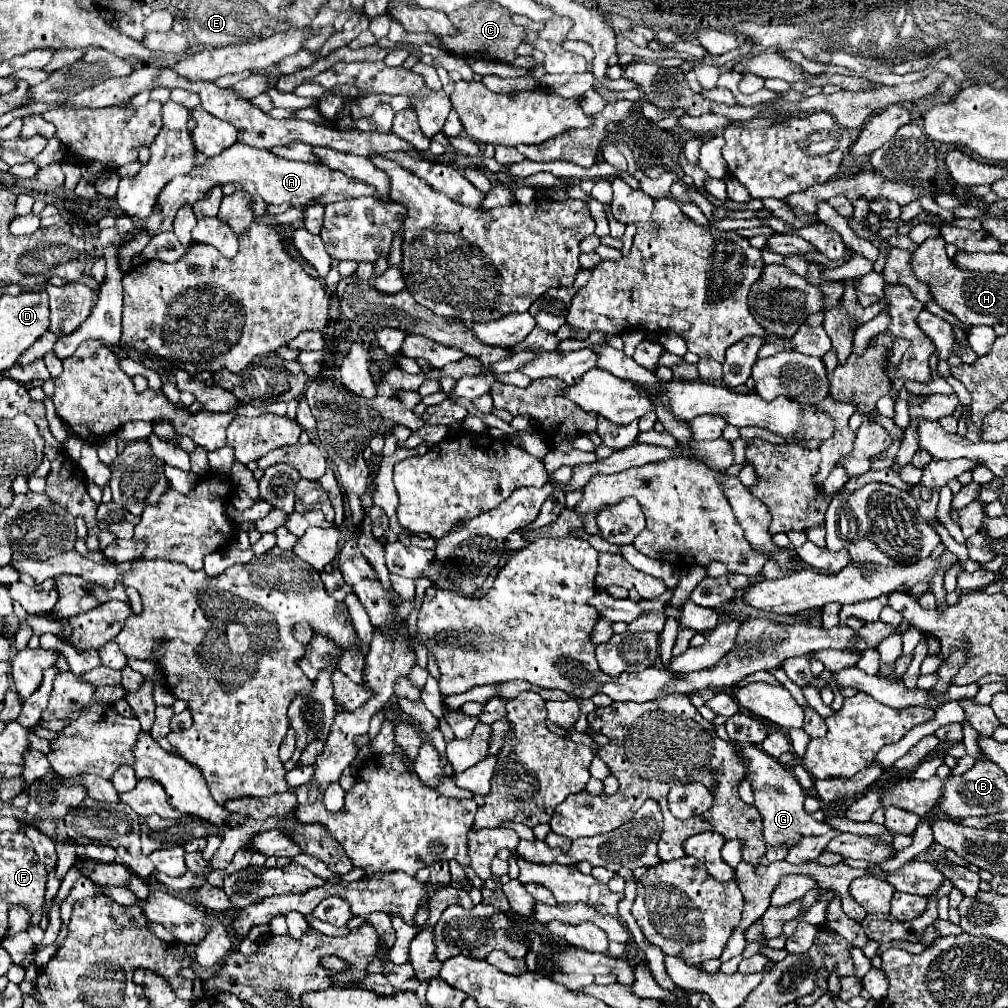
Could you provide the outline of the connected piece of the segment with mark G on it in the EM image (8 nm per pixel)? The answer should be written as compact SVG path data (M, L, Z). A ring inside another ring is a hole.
M735 743L735 745L739 745L739 751L743 751L743 757L747 759L747 767L751 767L751 775L747 775L747 779L755 787L755 807L759 809L763 819L763 835L767 845L793 847L803 835L823 835L833 829L825 821L817 823L813 817L805 813L803 809L805 791L801 789L801 785L797 783L795 775L789 769L781 767L775 757L767 755L763 749L755 745L749 745L749 743ZM777 787L781 791L777 791Z

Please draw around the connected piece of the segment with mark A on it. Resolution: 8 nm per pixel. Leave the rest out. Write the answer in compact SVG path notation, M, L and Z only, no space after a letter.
M235 143L235 145L227 147L215 159L207 159L203 165L195 167L191 173L177 175L175 179L171 179L163 187L163 191L159 193L157 205L153 207L149 217L145 217L145 219L131 217L131 221L133 221L133 237L137 235L137 231L143 231L143 233L147 233L151 237L157 235L157 233L163 233L163 231L171 231L173 229L173 219L175 219L177 211L183 205L193 207L213 187L223 187L223 185L229 185L229 183L231 185L241 185L245 181L255 185L257 195L265 203L273 203L273 205L289 203L289 207L297 207L297 209L307 207L307 203L311 203L313 199L317 199L319 205L327 207L331 203L339 203L339 201L345 201L345 199L375 195L375 187L371 187L369 183L363 183L359 179L347 177L341 171L331 171L329 167L323 167L321 163L287 161L287 159L275 157L267 149L253 149L253 147L247 147L243 143Z

